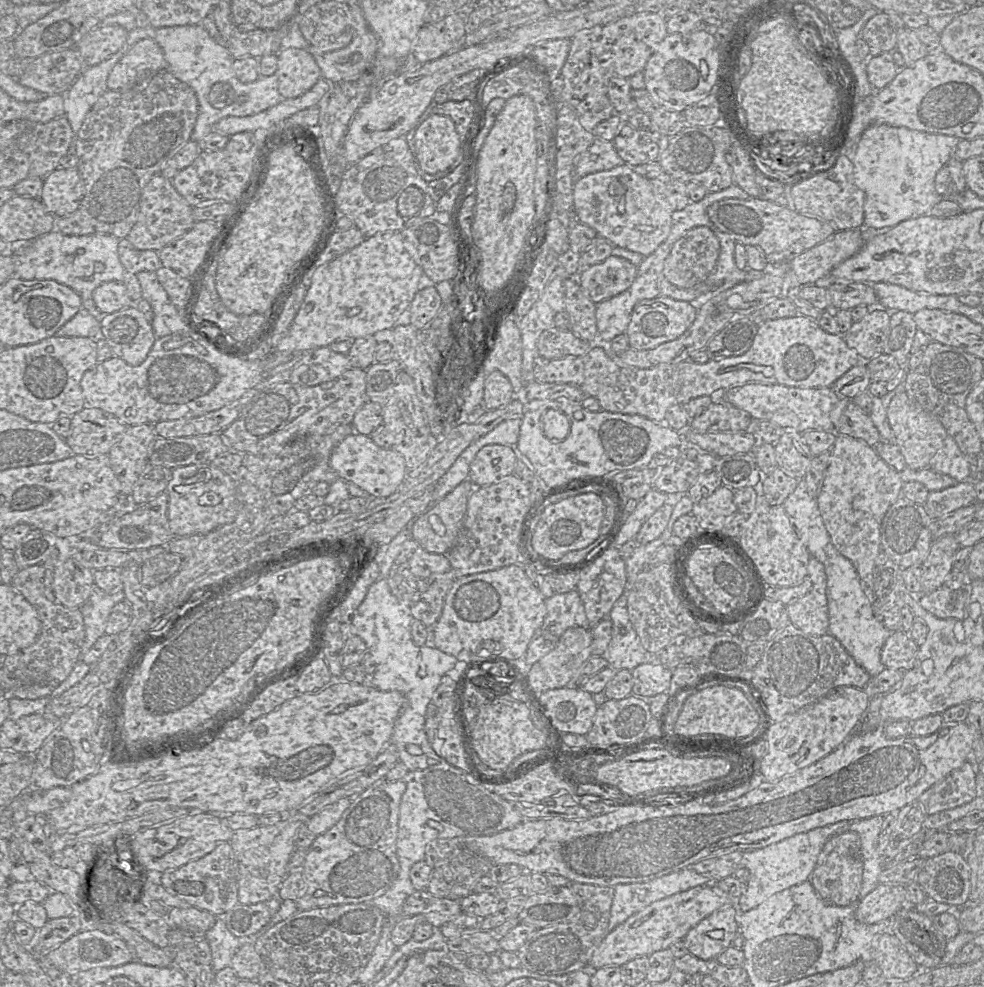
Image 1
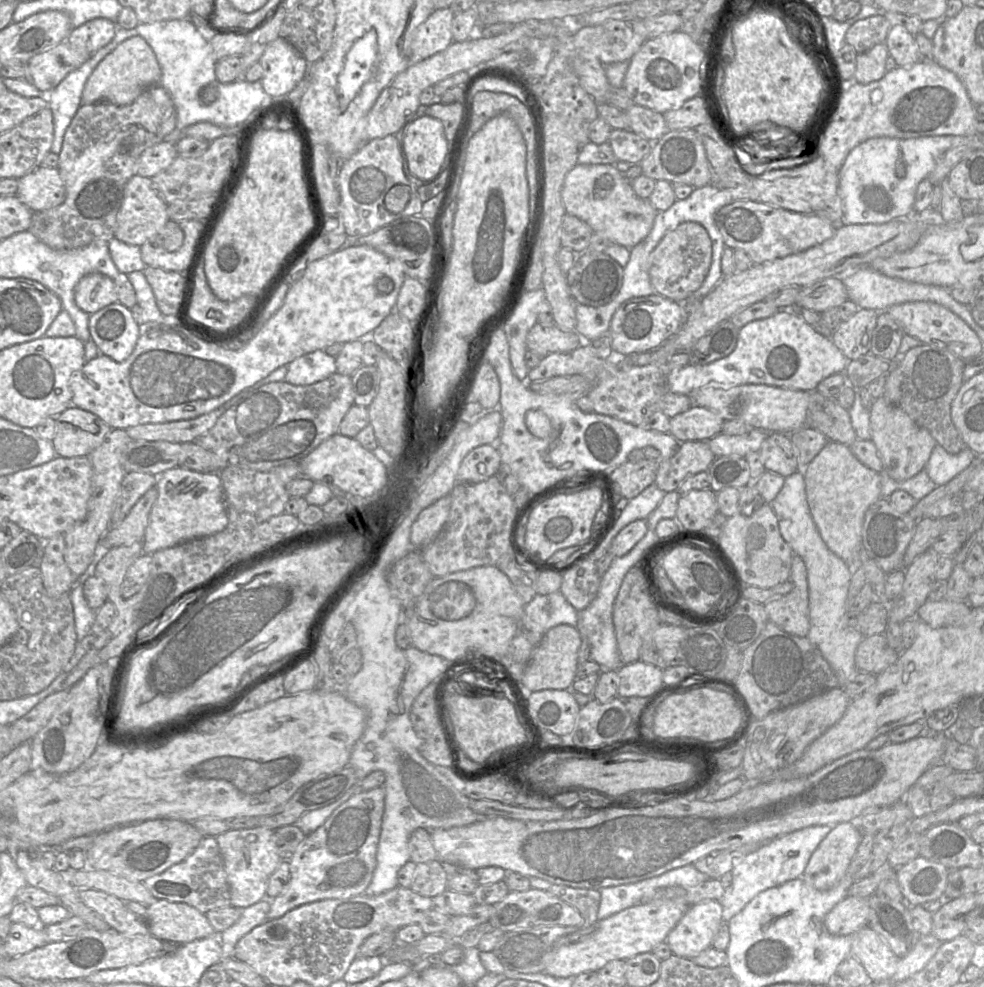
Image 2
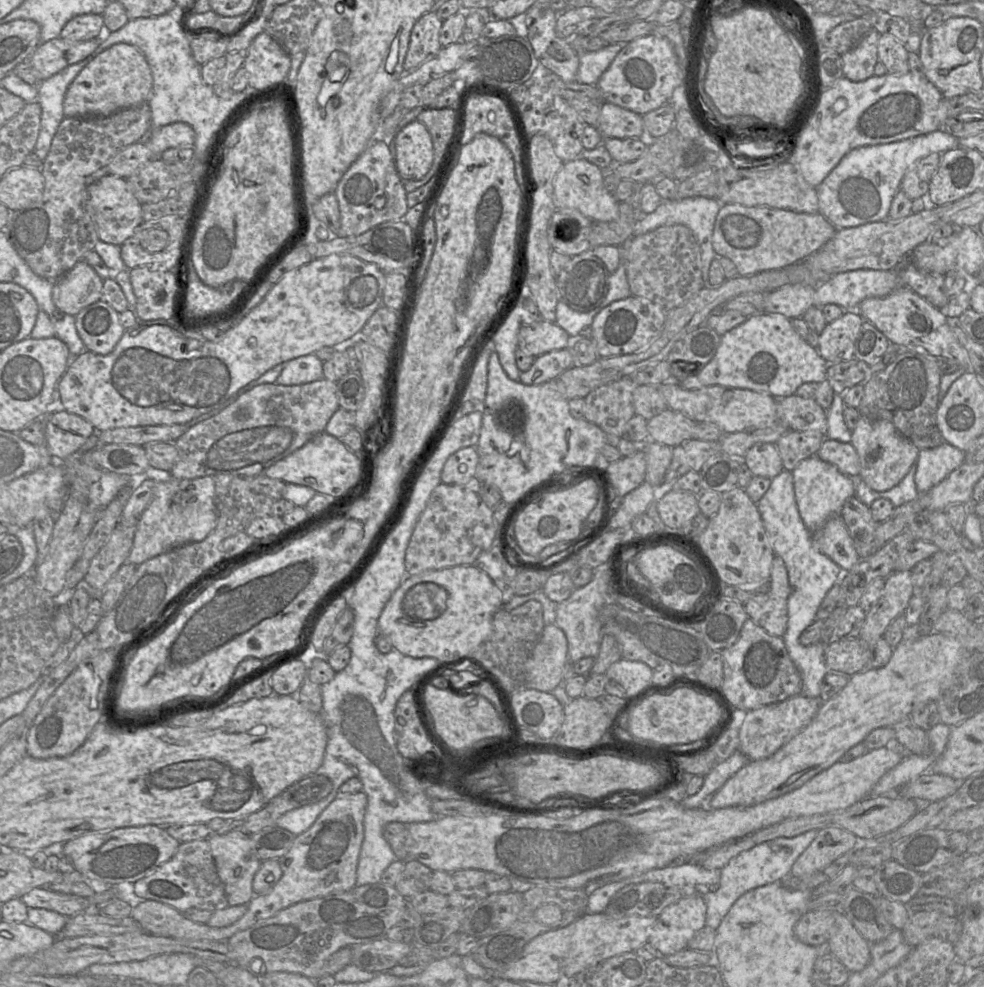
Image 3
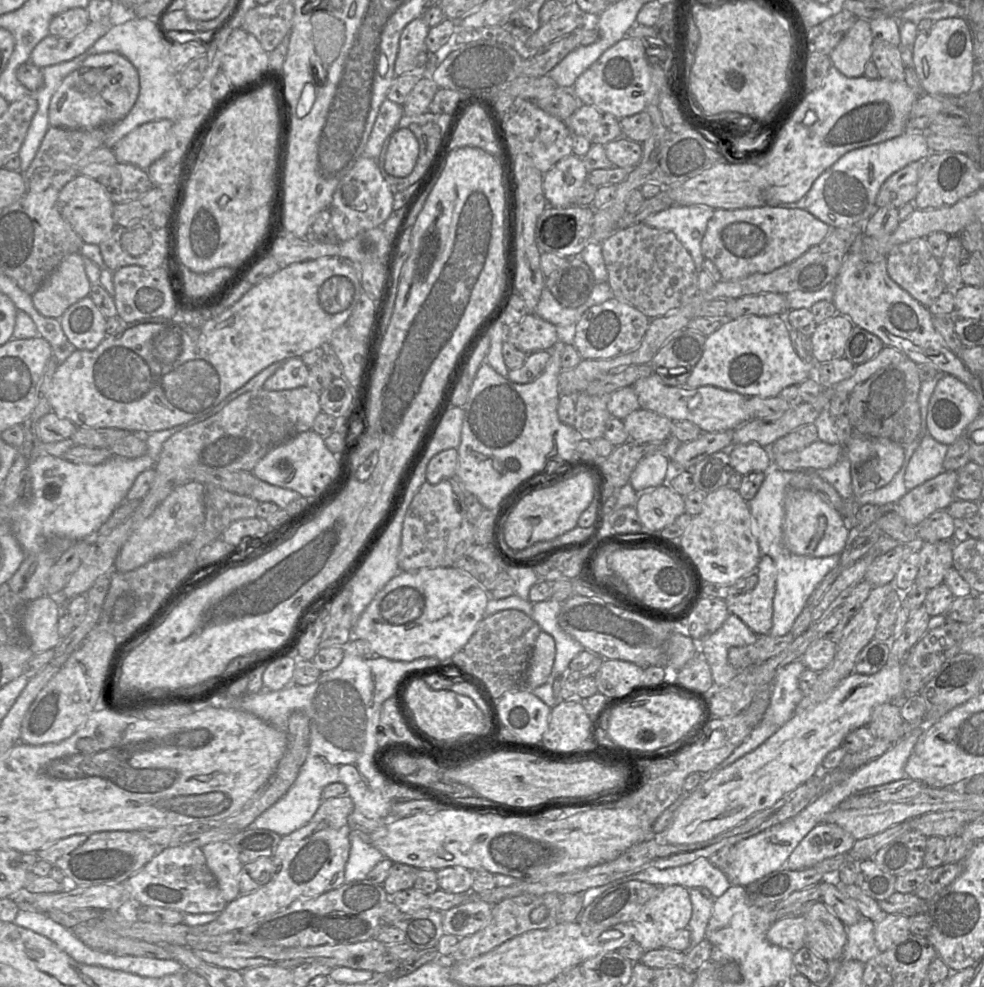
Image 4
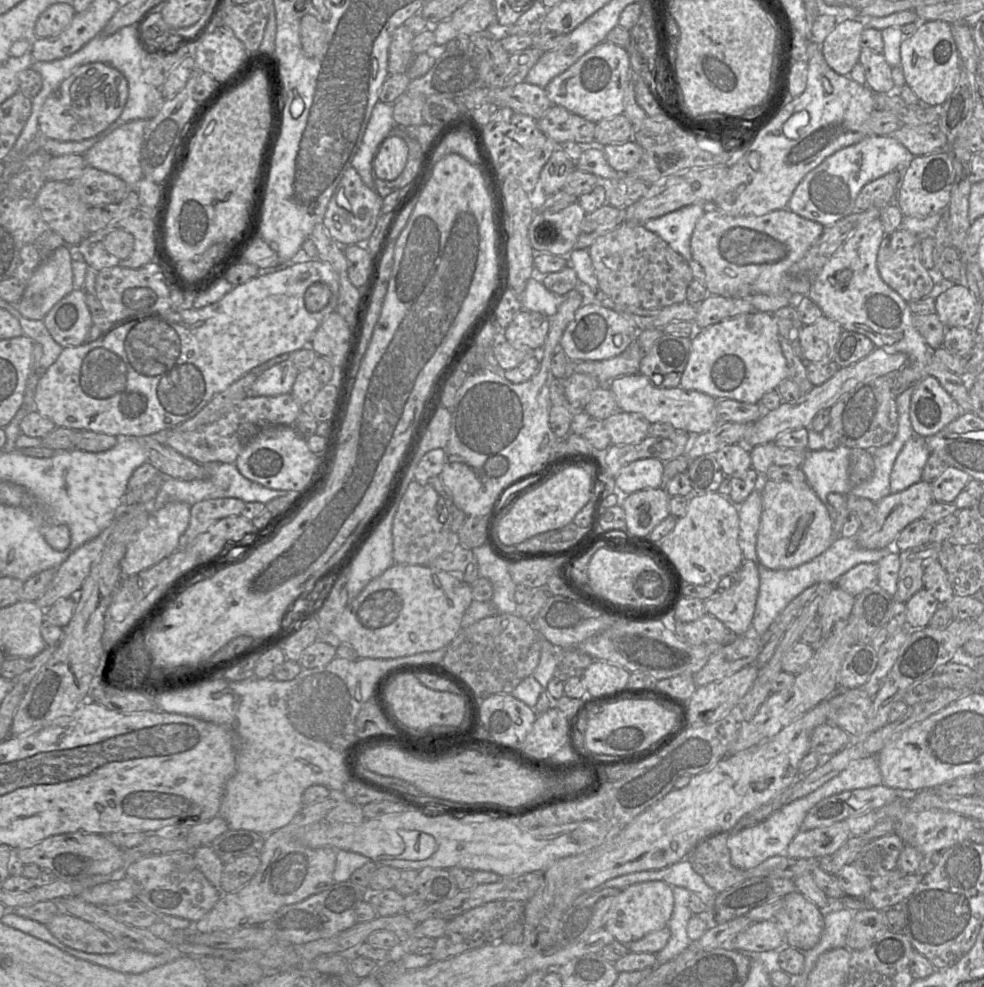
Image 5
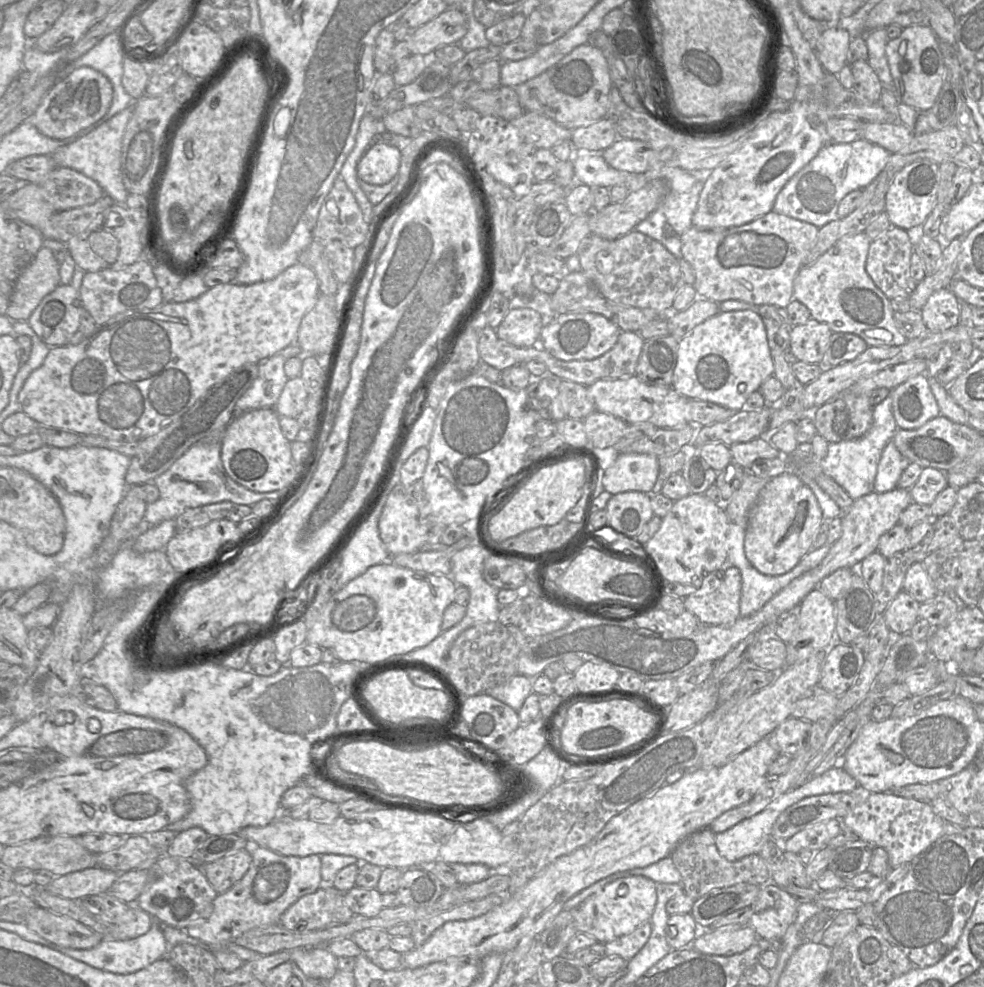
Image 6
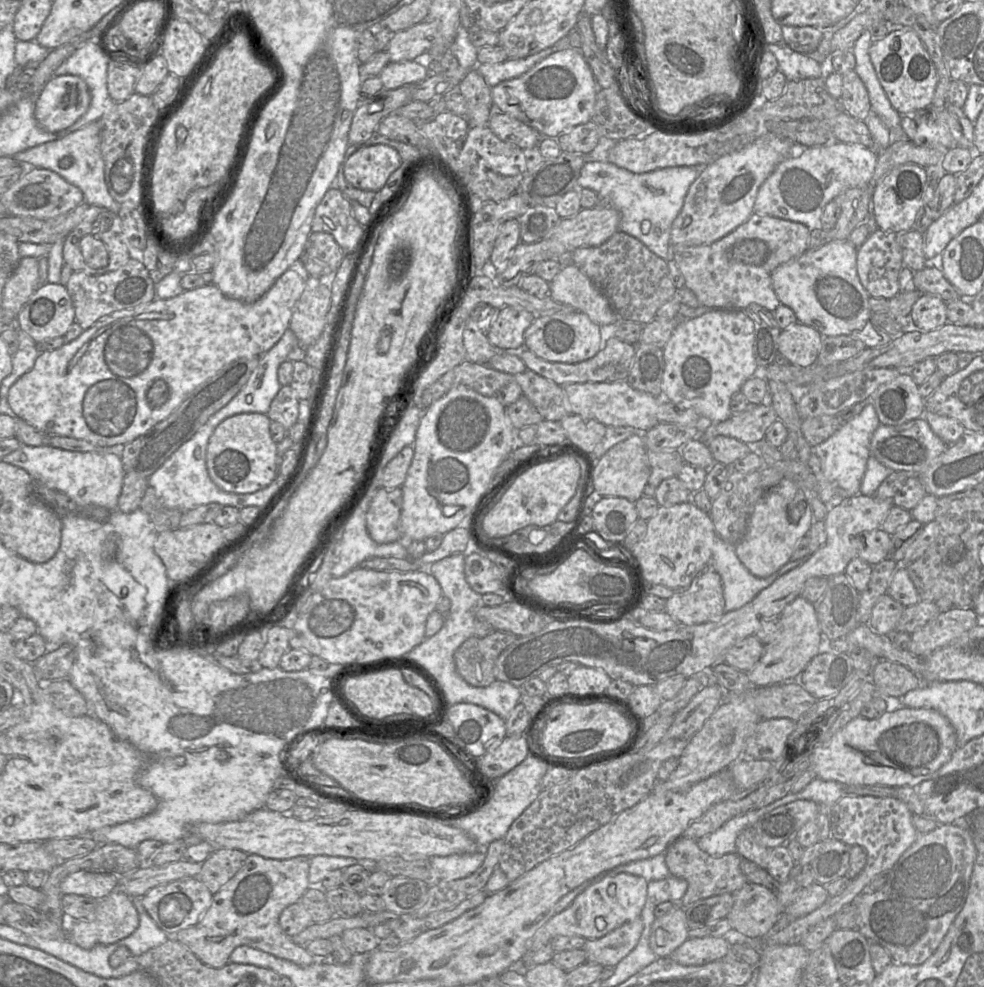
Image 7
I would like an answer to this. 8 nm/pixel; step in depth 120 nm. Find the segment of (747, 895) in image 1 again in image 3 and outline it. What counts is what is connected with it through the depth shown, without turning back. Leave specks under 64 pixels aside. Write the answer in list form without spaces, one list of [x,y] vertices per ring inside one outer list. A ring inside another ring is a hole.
[[[810,830],[793,838],[777,838],[764,842],[732,858],[721,870],[721,880],[715,892],[709,892],[709,886],[697,885],[707,906],[706,926],[717,929],[736,900],[744,893],[767,884],[780,881],[789,874],[797,858],[809,847],[819,830]]]

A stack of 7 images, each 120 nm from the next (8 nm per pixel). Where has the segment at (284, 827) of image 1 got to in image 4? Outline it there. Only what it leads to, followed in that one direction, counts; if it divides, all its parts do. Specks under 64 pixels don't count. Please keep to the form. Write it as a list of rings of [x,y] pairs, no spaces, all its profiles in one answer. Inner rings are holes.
[[[219,841],[205,845],[202,851],[226,902],[235,900],[241,894],[239,880],[243,867],[235,849],[227,841]]]

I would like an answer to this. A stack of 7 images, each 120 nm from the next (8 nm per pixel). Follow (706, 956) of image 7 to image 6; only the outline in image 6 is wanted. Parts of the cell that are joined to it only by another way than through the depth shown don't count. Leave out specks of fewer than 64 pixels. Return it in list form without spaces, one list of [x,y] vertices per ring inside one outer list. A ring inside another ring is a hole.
[[[746,925],[706,932],[697,936],[690,946],[703,954],[730,956],[747,950],[757,940],[755,930]]]

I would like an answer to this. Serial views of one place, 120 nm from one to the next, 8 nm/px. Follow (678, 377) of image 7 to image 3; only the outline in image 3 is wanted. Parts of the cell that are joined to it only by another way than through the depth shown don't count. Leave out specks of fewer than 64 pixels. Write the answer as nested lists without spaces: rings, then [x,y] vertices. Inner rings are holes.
[[[756,313],[722,334],[714,357],[697,374],[687,376],[679,384],[688,390],[712,385],[746,388],[782,398],[793,395],[803,383],[827,379],[828,365],[818,350],[795,331],[790,318],[781,313]]]

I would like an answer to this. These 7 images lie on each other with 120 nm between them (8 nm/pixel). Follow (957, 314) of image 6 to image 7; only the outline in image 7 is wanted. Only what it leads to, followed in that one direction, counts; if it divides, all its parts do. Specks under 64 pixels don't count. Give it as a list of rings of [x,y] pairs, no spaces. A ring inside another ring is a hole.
[[[922,294],[913,304],[910,317],[917,331],[940,328],[948,322],[946,301],[933,294]]]

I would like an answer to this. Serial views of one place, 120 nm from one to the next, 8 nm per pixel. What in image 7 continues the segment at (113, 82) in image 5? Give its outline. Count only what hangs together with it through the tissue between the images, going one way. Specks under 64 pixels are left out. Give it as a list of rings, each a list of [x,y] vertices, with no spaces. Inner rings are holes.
[[[53,76],[36,100],[35,119],[44,131],[56,133],[74,124],[87,112],[90,103],[90,89],[82,78]]]

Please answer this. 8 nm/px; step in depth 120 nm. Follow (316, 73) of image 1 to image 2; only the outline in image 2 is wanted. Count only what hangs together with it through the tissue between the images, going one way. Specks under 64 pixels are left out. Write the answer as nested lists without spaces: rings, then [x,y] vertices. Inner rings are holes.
[[[277,38],[270,42],[260,58],[264,91],[273,97],[285,96],[307,75],[309,63],[288,41]]]

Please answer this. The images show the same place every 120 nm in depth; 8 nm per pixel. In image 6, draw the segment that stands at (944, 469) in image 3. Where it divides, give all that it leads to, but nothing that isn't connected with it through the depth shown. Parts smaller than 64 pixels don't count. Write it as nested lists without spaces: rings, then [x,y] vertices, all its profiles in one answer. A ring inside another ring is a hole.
[[[893,441],[884,448],[878,463],[874,492],[885,493],[897,488],[898,480],[911,462],[903,456]]]

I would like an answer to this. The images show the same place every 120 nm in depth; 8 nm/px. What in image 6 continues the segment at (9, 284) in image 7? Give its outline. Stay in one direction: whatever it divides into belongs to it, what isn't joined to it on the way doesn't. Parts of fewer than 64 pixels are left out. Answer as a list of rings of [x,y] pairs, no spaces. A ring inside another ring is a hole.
[[[42,247],[19,275],[6,316],[27,321],[41,300],[60,285],[59,266],[54,252]]]

